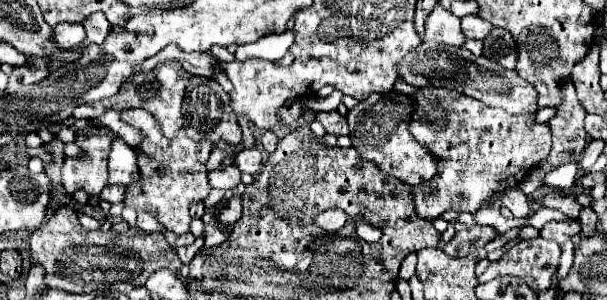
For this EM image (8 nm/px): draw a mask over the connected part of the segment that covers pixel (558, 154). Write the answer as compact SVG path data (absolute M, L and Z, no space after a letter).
M568 81L564 87L564 103L558 107L558 115L550 119L554 139L552 153L537 164L544 173L550 173L558 165L580 159L586 145L584 117L586 109L580 105L572 81Z

